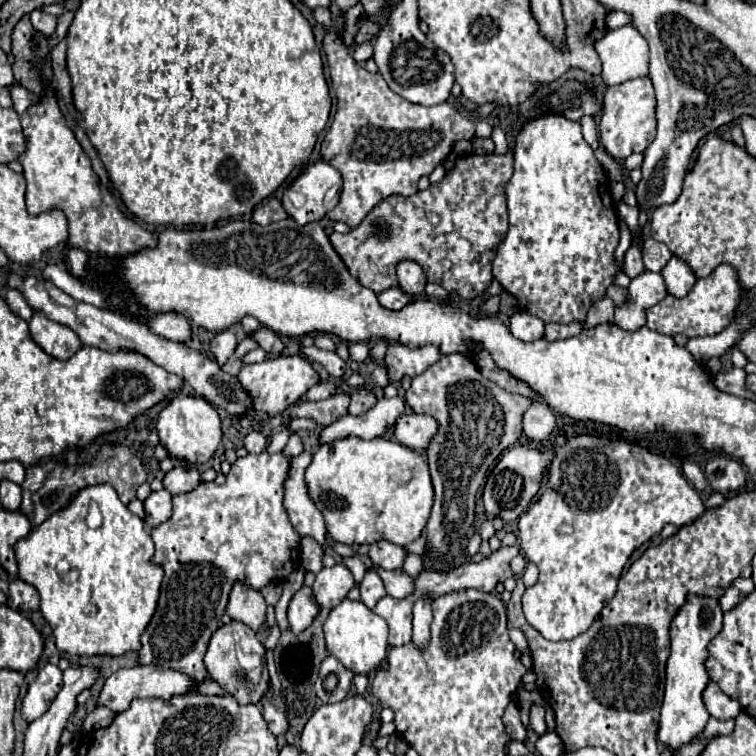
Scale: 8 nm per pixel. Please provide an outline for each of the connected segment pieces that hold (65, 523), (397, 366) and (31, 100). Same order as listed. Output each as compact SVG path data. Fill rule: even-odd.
M102 483L82 489L82 493L74 497L74 505L70 505L70 509L54 513L50 521L32 529L26 539L14 545L14 551L18 559L18 577L36 587L40 593L40 611L52 627L58 651L74 657L120 657L130 651L136 653L142 647L140 635L158 607L164 569L152 563L154 543L144 527L144 521L122 505L112 485ZM92 501L98 503L104 517L104 523L98 529L86 527L86 515Z
M390 343L386 351L386 369L388 377L398 383L404 375L416 377L424 373L430 365L434 365L440 359L440 351L436 345L424 345L424 347L408 347L402 343Z
M19 83L12 85L12 87L9 87L9 89L14 110L18 114L22 114L25 111L25 106L35 105L39 102L39 99L36 97L36 95L26 90Z

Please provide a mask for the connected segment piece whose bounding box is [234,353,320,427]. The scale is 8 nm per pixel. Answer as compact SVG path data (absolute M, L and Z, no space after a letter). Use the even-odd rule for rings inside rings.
M298 353L298 355L288 355L288 357L284 355L270 357L264 363L256 363L256 365L244 365L238 373L238 379L244 385L244 389L254 397L254 411L234 423L240 427L250 427L262 419L276 417L282 411L286 411L290 405L294 405L310 387L320 383L320 373L302 353Z

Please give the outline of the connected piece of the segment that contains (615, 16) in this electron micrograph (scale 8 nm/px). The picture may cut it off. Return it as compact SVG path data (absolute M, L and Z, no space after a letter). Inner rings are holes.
M614 11L606 21L608 29L618 29L618 27L628 25L628 23L632 23L632 17L628 13L624 13L624 11Z

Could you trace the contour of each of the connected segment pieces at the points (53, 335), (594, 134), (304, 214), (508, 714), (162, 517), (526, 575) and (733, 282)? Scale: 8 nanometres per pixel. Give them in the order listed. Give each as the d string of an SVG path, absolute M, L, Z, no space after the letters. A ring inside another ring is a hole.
M36 311L28 325L32 339L54 359L68 361L82 347L78 335L72 329L48 319L42 311Z
M582 117L582 135L586 139L586 143L596 149L598 147L598 131L596 131L596 123L592 117Z
M316 161L287 187L282 195L282 203L284 203L284 209L288 211L288 215L294 221L298 221L298 225L306 225L310 221L320 221L330 209L334 209L338 205L340 189L342 189L340 171L326 161Z
M510 701L510 705L504 711L502 721L506 725L506 733L508 733L510 739L516 739L516 741L524 741L526 739L526 729L520 723L520 709L518 709L516 701Z
M166 489L152 491L150 497L144 501L144 509L146 509L146 525L148 527L168 521L170 513L172 513L172 493Z
M527 563L527 566L523 572L522 580L526 587L531 587L535 585L538 581L539 570L538 567L534 563Z
M720 265L718 269L714 269L714 273L710 277L698 279L698 283L692 287L692 291L686 297L676 299L672 295L668 295L664 301L654 305L648 311L646 327L652 331L658 331L662 335L670 335L670 337L674 337L676 333L684 333L688 337L716 335L722 329L726 329L730 325L730 321L734 319L734 311L738 307L740 293L742 293L742 287L738 283L734 269L730 265Z

